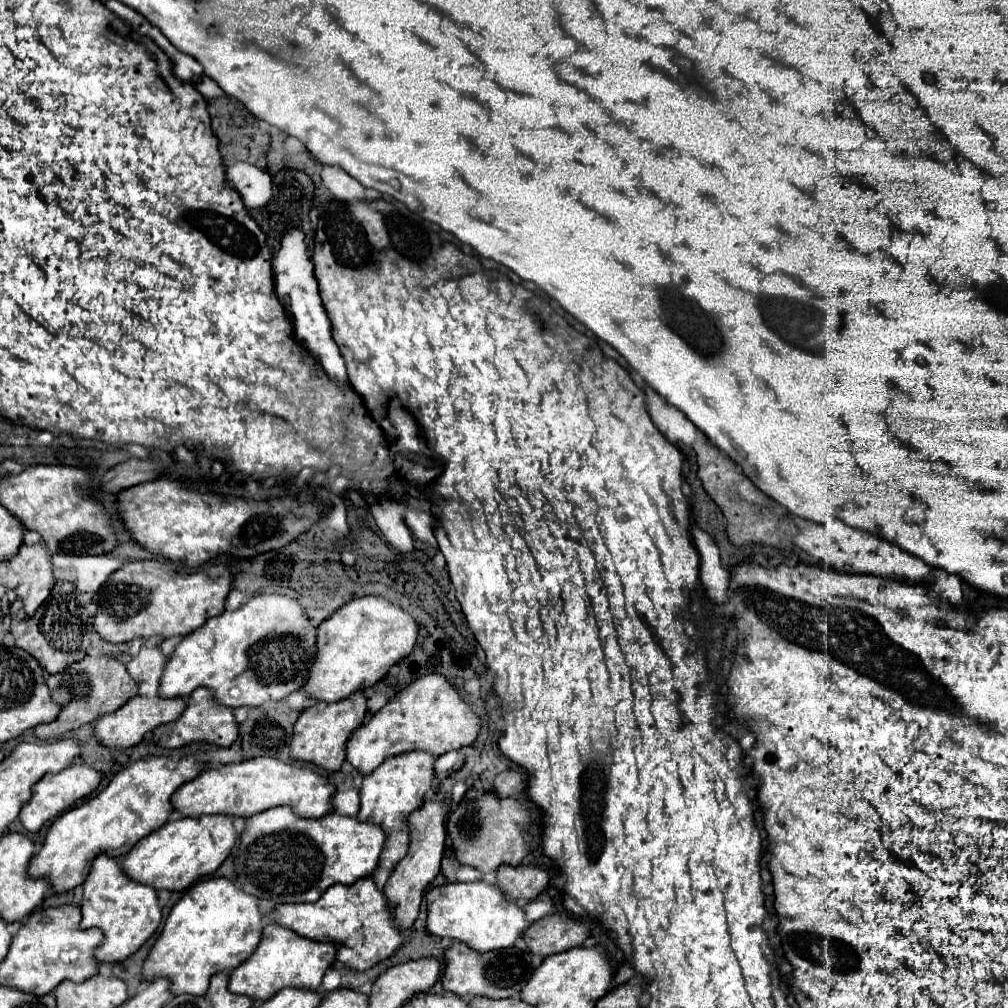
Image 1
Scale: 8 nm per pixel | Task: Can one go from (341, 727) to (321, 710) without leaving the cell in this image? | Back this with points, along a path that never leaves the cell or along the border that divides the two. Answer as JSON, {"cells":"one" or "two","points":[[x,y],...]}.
{"cells":"one","points":[[340,727]]}

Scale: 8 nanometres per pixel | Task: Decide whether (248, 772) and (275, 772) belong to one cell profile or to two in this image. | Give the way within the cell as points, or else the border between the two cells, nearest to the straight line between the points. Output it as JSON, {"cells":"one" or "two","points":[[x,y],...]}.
{"cells":"one","points":[[260,764]]}

